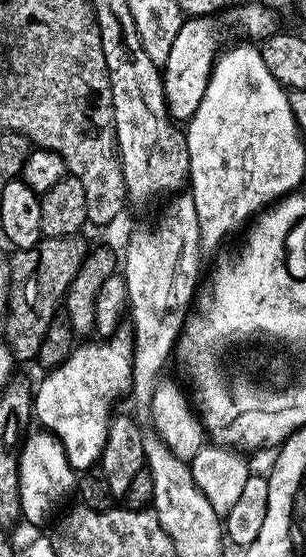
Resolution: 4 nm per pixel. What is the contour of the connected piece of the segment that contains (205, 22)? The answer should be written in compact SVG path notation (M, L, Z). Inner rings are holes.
M213 16L186 17L179 28L179 36L175 36L175 44L171 44L171 53L167 55L167 64L161 70L161 79L169 117L174 120L192 118L199 108L199 100L203 100L203 92L207 90L213 63L219 53L217 45L221 42L221 30L217 27L217 20Z

